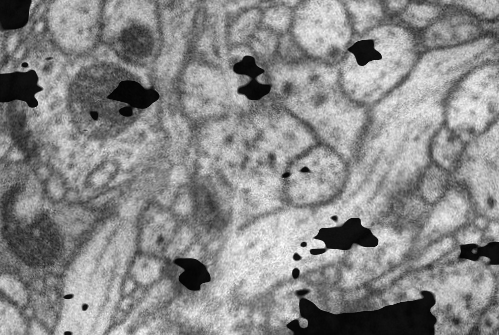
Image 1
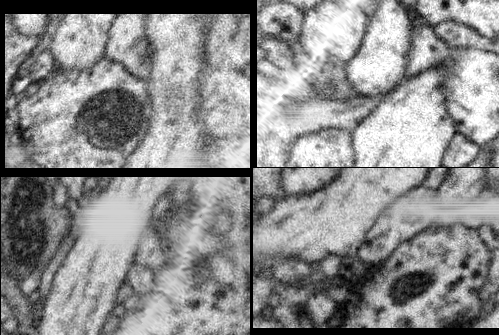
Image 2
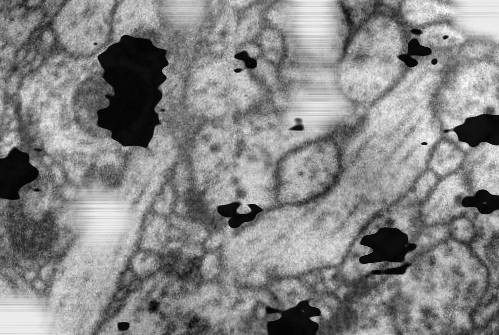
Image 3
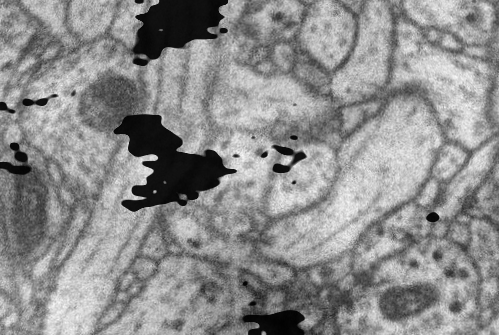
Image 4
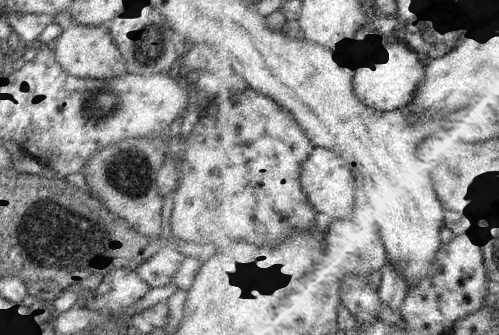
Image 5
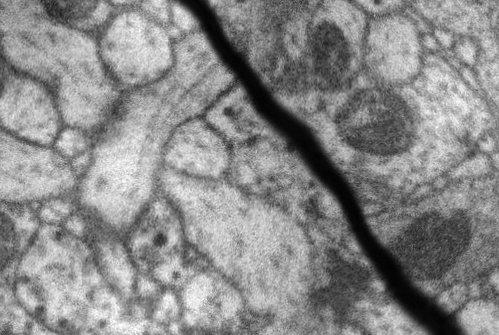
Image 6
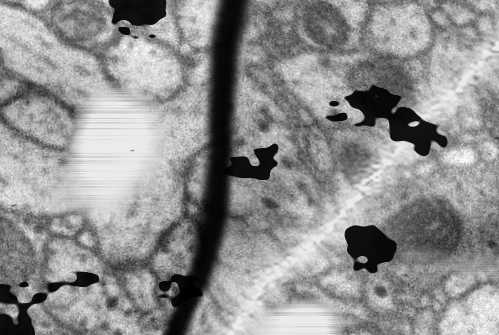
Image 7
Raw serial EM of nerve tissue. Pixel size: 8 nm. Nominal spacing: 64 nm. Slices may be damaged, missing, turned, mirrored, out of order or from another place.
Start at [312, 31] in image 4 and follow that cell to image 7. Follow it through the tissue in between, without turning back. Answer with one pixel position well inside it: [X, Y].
[206, 17]

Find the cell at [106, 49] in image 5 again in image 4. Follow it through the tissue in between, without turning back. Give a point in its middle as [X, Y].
[91, 14]

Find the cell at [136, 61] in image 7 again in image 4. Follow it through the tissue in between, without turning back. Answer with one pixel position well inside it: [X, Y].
[363, 77]

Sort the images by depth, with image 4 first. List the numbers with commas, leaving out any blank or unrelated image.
4, 2, 3, 1, 6, 7, 5

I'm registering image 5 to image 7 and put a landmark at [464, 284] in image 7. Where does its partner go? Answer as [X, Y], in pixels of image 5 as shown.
[3, 289]

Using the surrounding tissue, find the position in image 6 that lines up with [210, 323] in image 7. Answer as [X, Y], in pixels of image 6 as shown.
[235, 329]

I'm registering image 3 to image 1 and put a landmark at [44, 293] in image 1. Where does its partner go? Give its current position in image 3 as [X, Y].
[34, 288]

